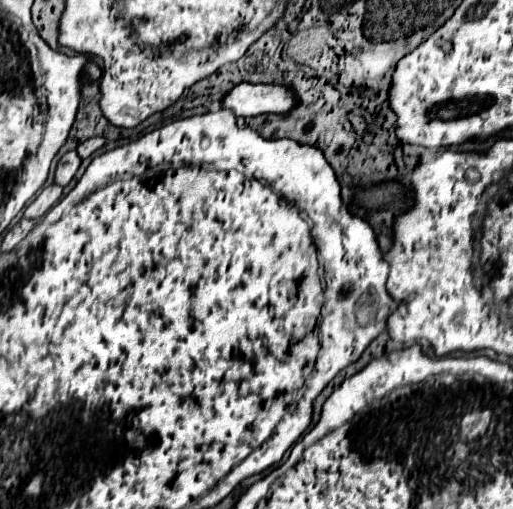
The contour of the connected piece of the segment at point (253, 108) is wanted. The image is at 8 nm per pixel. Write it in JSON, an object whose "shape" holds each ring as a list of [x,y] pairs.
{"shape":[[[237,85],[225,99],[223,107],[235,111],[237,117],[255,117],[263,113],[285,115],[293,111],[299,103],[299,97],[289,87],[281,85]]]}

